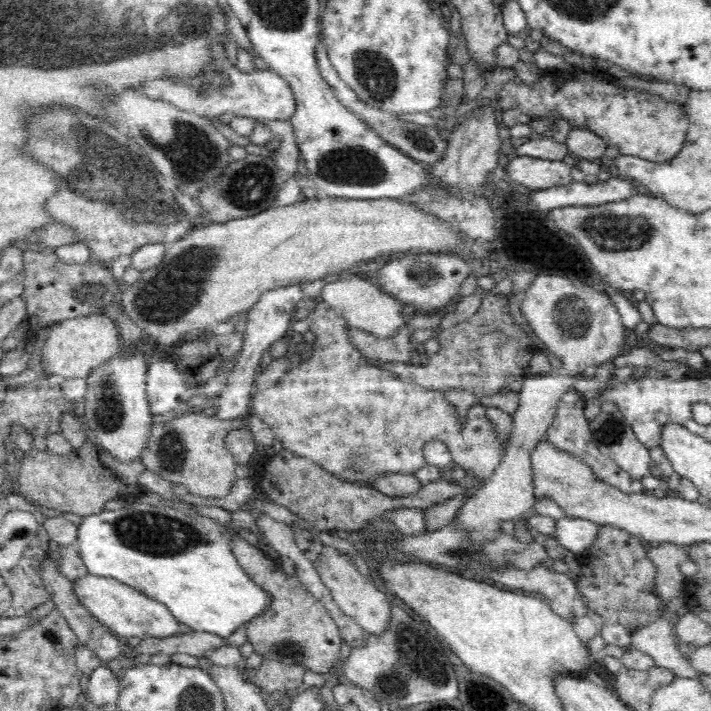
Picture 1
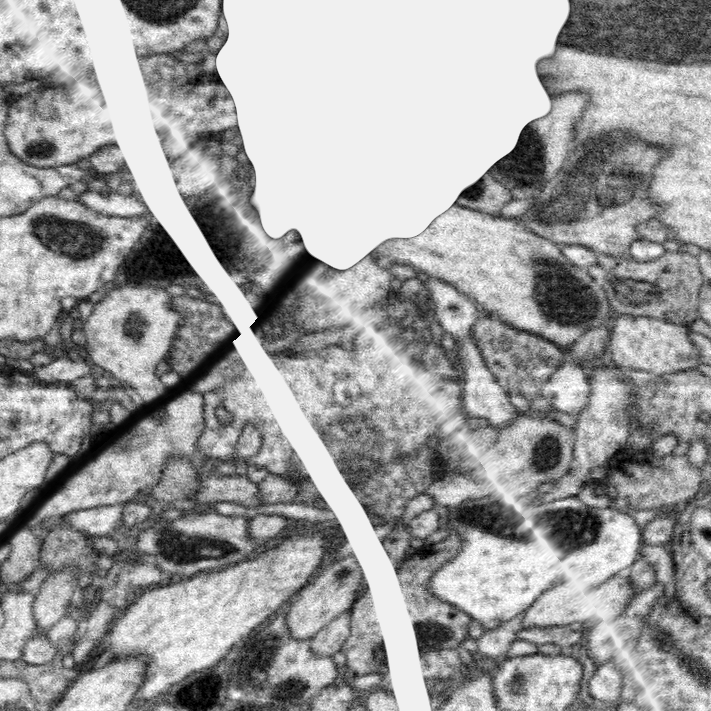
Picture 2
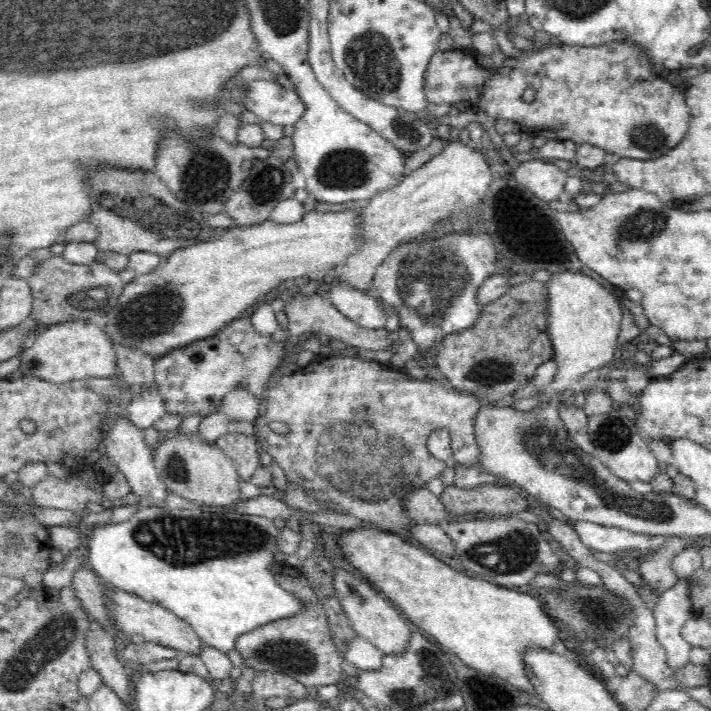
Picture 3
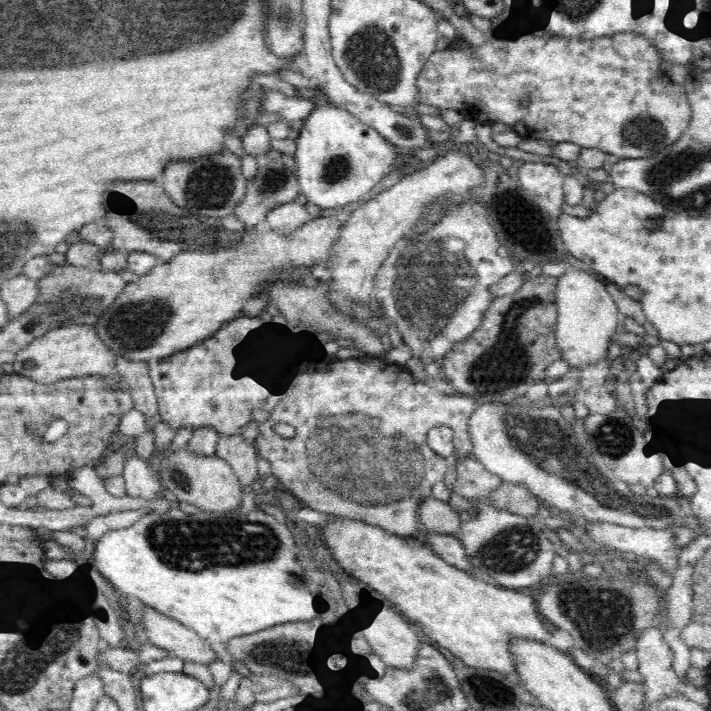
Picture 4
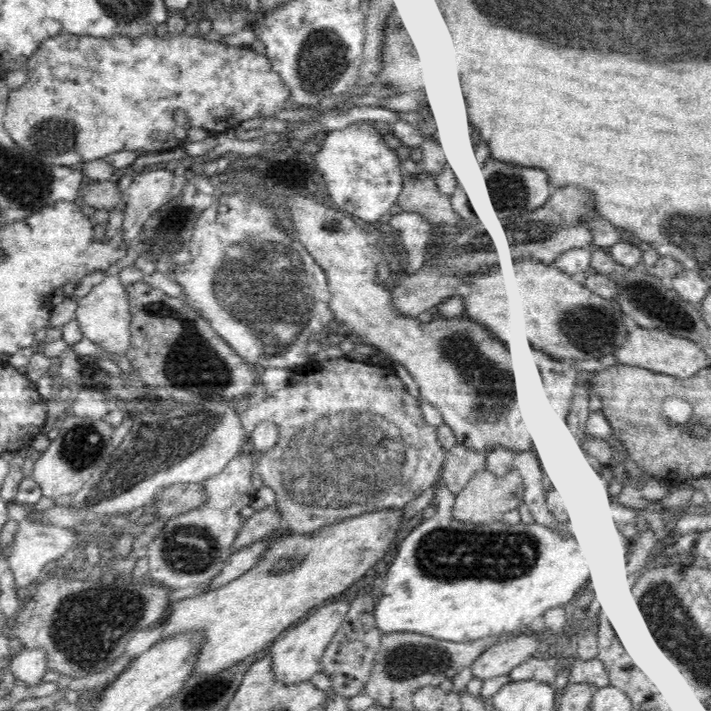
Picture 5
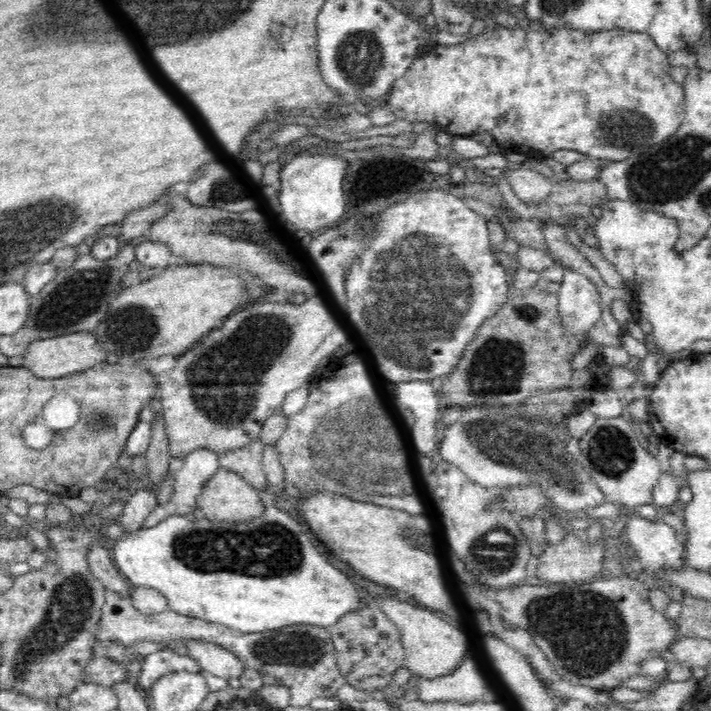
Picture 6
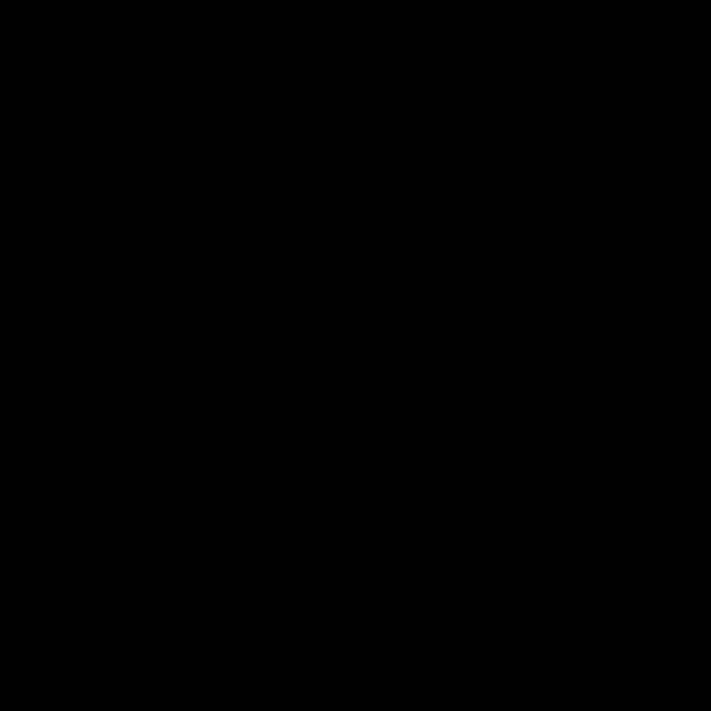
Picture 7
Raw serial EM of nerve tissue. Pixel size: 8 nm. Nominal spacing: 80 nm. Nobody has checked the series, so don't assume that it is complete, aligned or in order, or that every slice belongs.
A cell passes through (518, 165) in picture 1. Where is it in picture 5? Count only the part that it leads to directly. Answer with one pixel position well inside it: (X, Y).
(148, 192)

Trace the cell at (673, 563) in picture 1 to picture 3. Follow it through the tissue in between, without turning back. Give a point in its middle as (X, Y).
(657, 572)

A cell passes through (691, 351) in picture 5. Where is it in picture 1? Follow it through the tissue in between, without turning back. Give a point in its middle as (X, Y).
(78, 346)

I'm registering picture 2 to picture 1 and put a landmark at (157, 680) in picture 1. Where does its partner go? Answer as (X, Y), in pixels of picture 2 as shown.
(553, 667)

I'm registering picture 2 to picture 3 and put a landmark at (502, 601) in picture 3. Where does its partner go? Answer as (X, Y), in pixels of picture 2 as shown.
(184, 595)

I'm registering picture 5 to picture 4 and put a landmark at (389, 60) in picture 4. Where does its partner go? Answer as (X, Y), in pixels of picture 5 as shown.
(306, 66)

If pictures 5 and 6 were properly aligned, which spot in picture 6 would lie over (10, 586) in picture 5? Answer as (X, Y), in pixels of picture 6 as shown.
(669, 586)

